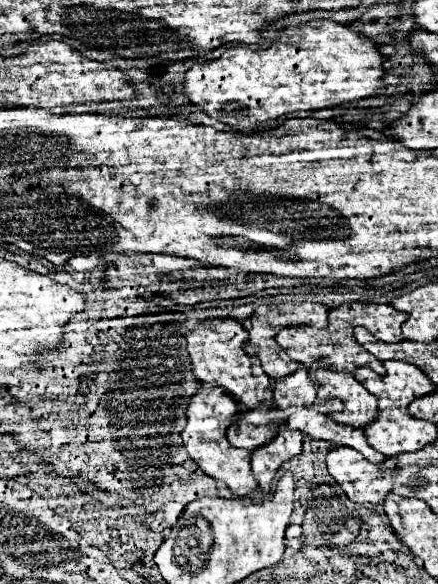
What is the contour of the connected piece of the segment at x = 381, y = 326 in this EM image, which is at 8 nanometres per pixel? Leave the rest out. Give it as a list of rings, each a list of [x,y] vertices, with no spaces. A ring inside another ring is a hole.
[[[347,303],[329,311],[329,323],[335,331],[347,331],[355,339],[353,330],[357,325],[375,333],[385,343],[403,341],[401,325],[407,321],[407,313],[397,311],[391,305],[373,303]]]

